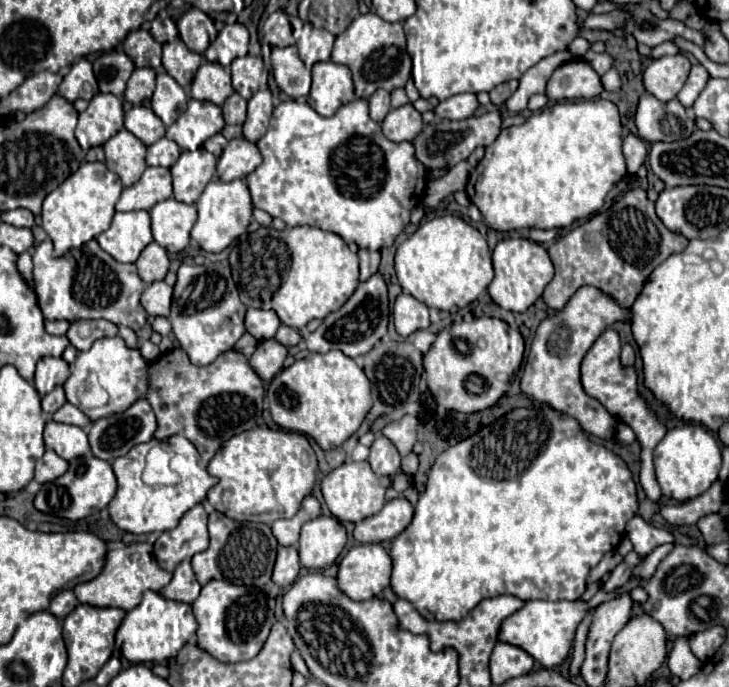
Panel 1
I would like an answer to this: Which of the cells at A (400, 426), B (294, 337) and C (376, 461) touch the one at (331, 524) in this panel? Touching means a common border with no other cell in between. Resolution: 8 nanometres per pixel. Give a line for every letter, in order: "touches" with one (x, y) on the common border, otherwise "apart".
A: apart
B: apart
C: apart

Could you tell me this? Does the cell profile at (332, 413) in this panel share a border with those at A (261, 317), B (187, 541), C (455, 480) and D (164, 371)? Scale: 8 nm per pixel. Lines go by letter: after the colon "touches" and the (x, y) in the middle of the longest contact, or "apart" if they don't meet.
A: apart
B: apart
C: apart
D: touches (265, 397)

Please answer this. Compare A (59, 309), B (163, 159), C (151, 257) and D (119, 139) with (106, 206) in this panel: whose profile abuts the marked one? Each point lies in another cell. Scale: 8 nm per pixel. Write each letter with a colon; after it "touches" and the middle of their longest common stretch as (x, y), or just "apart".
A: touches (53, 248)
B: apart
C: apart
D: touches (115, 173)

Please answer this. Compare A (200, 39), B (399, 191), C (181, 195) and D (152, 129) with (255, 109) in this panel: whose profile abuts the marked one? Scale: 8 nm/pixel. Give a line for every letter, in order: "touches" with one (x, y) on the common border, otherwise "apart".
A: apart
B: touches (268, 123)
C: apart
D: apart

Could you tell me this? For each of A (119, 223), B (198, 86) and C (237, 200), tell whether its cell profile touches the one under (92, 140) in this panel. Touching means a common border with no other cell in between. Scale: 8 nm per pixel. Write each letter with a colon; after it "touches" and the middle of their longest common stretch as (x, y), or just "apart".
A: apart
B: apart
C: apart

